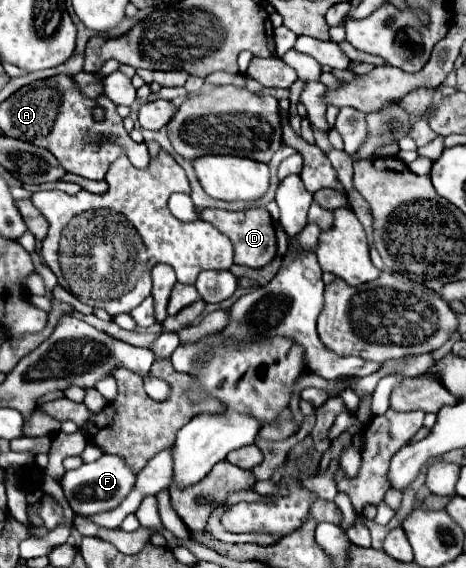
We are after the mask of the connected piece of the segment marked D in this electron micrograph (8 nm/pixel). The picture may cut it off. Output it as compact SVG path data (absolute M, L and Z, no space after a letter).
M249 207L243 211L223 211L223 209L203 209L201 211L203 221L215 225L223 235L227 235L233 243L235 251L235 263L245 267L265 267L271 263L271 259L277 253L277 241L275 241L275 227L273 221L263 207Z

